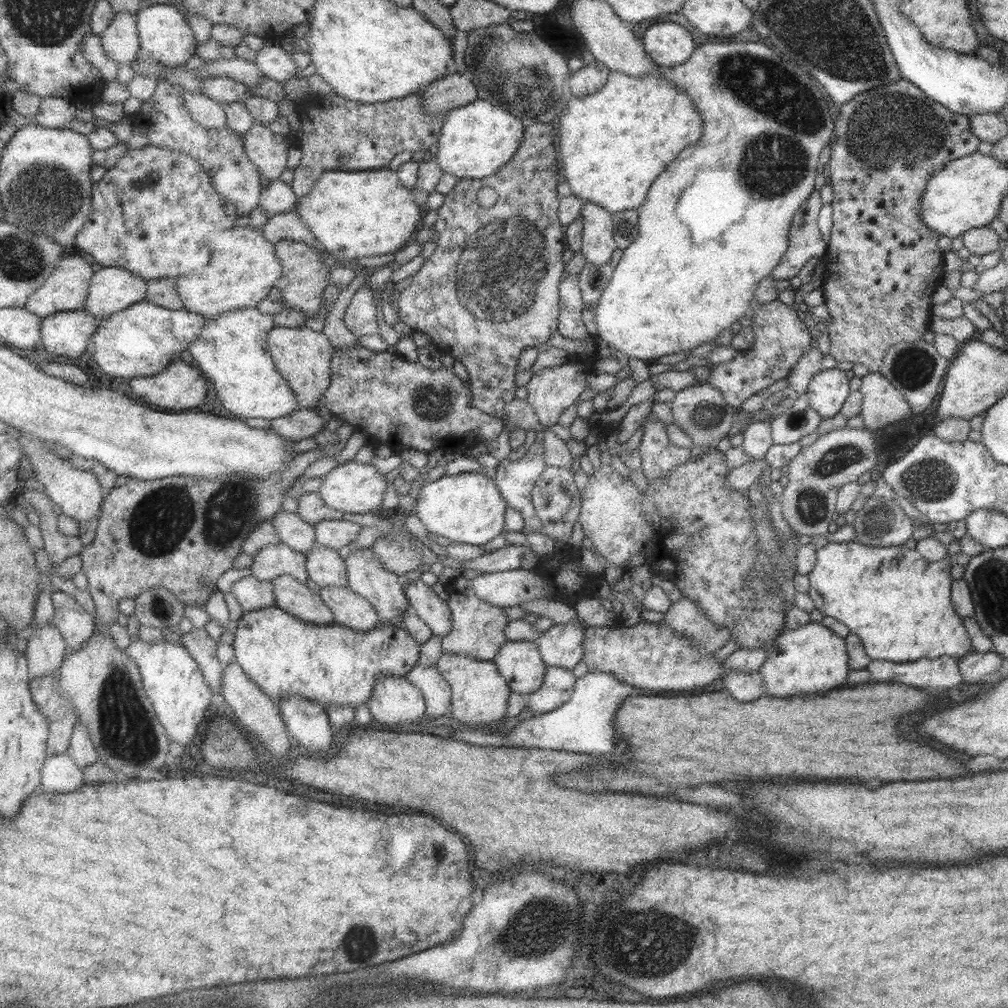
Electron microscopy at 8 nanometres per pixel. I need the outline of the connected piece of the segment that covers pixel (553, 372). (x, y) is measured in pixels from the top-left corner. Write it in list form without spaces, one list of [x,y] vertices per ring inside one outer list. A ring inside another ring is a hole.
[[[590,353],[569,354],[567,360],[554,367],[545,367],[532,375],[526,384],[527,397],[525,402],[529,403],[537,415],[538,422],[545,428],[553,426],[558,422],[560,414],[567,408],[572,407],[576,399],[587,387],[587,374],[595,373],[595,355]]]

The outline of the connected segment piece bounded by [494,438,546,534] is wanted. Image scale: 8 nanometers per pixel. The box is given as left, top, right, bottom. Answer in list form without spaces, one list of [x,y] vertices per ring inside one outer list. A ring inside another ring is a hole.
[[[541,439],[535,440],[527,449],[527,452],[517,460],[503,459],[499,461],[495,468],[495,484],[497,490],[501,493],[506,506],[513,510],[519,511],[523,519],[523,528],[520,530],[523,534],[537,532],[542,534],[542,524],[536,515],[534,506],[532,505],[532,490],[535,481],[541,476],[545,470],[546,464],[543,456],[543,443]]]

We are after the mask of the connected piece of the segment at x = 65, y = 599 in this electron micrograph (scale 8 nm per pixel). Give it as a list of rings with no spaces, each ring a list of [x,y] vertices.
[[[55,590],[52,594],[54,618],[51,624],[59,628],[68,644],[68,650],[77,650],[96,632],[95,615],[89,614],[71,594]]]

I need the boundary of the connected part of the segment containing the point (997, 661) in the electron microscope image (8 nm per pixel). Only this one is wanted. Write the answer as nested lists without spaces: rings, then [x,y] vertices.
[[[991,648],[987,652],[971,651],[965,654],[958,662],[959,672],[962,672],[963,682],[980,682],[985,674],[995,672],[1003,662],[1003,657],[996,654]]]

